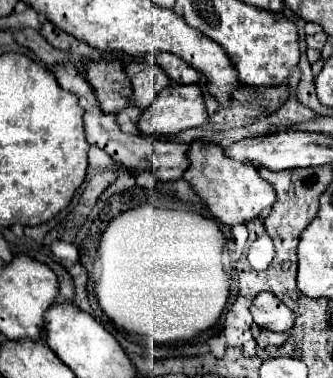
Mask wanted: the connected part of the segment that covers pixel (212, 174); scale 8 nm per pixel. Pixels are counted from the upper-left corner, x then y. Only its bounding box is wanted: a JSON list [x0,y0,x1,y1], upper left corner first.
[184,141,276,227]

